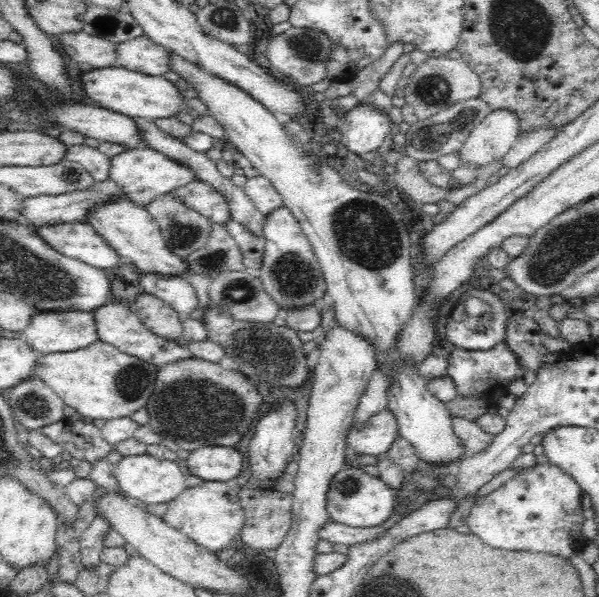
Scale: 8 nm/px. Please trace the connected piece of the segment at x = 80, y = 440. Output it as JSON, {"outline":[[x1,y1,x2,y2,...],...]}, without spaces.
{"outline":[[64,416,60,421,39,429,46,437,55,441,80,461,95,462,108,457,113,446,101,434,101,429,91,423,84,423,77,416]]}

